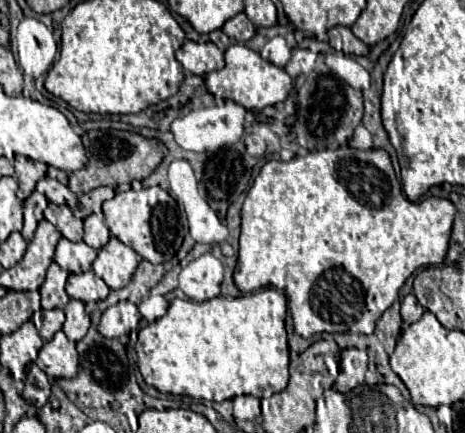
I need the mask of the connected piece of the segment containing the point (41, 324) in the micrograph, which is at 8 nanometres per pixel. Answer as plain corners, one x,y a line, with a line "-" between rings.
41,309
36,311
31,319
41,337
43,337
45,341
51,341
53,335
63,327
65,315
63,315
63,310
61,309

